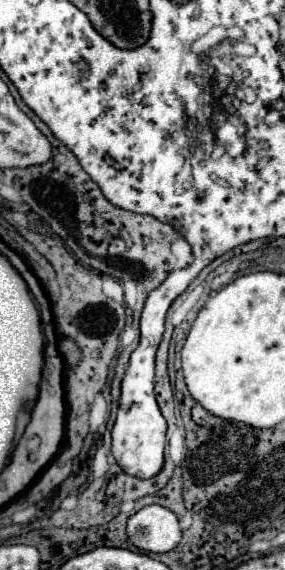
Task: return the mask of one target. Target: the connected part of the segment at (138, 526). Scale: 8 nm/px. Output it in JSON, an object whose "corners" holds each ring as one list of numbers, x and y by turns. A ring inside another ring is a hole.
{"corners":[[153,504,127,520,127,536,139,550,163,554,181,542,181,526,171,510]]}

